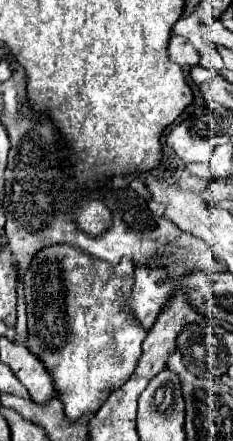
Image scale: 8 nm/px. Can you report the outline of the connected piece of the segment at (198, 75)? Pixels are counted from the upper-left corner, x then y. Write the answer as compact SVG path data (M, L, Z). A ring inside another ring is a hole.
M196 64L196 66L192 66L192 70L190 70L190 76L192 76L192 80L196 82L196 84L204 84L204 80L210 80L212 78L212 70L208 70L208 68L204 68L202 64Z

